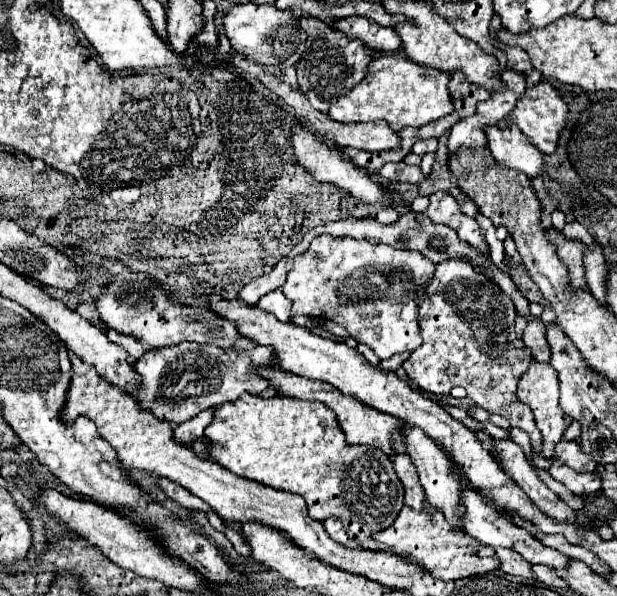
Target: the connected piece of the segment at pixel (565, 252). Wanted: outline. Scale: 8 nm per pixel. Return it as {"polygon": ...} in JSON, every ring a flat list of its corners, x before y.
{"polygon":[[545,227,545,237,551,245,557,247,557,255,561,263,569,269,571,289,575,291,587,291,587,279,585,279,585,267,583,267,583,255,587,251,587,245,577,239,565,239,561,231,555,227]]}

